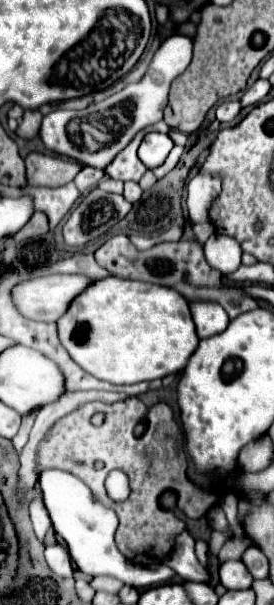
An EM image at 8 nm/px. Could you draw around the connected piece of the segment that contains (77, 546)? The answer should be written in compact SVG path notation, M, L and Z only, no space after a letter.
M45 469L39 475L39 487L43 493L43 501L49 511L51 523L55 527L55 533L67 543L73 561L77 563L79 571L83 571L85 575L91 575L91 577L111 575L135 589L147 589L147 587L167 583L175 575L167 565L157 563L151 567L141 567L129 561L123 553L119 553L115 545L115 531L119 525L115 511L103 505L93 495L93 491L73 473L67 473L61 469Z

